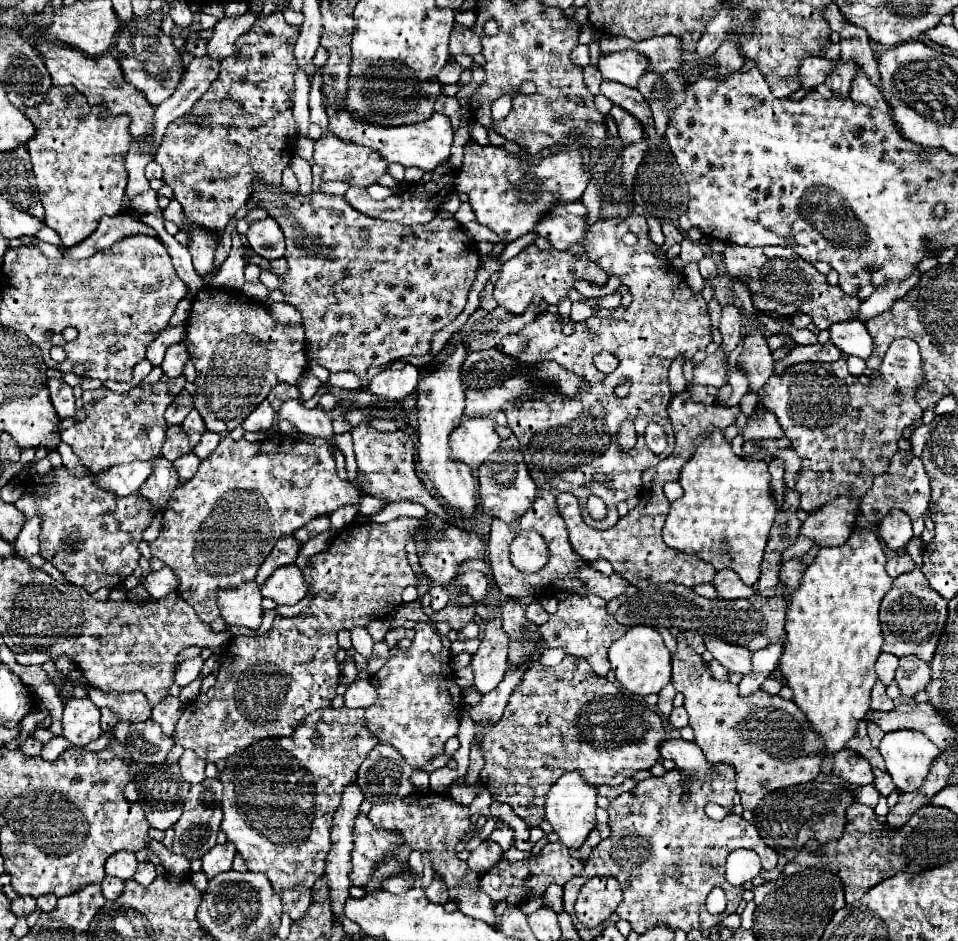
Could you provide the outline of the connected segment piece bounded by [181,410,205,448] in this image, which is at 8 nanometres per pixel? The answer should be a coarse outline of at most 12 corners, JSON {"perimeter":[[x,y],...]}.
{"perimeter":[[191,410],[181,428],[195,448],[205,432],[197,410]]}

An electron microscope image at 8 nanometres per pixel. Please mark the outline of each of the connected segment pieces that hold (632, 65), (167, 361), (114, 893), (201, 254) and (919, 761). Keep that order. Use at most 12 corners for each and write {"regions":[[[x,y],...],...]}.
{"regions":[[[633,50],[601,52],[603,80],[635,86],[647,58]],[[181,344],[167,348],[161,370],[169,378],[183,374],[187,350]],[[113,876],[101,882],[103,896],[117,900],[123,892],[123,882]],[[201,228],[189,230],[199,276],[213,270],[217,242]],[[919,730],[877,748],[901,792],[915,792],[941,750]]]}

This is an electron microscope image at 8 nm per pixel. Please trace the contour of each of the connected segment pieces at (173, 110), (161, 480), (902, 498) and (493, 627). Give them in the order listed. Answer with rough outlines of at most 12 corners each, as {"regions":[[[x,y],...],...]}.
{"regions":[[[194,58],[169,102],[155,108],[153,146],[209,90],[220,62]],[[163,456],[137,490],[157,510],[165,510],[179,474]],[[899,450],[889,474],[861,498],[877,524],[893,508],[911,520],[929,508],[931,488],[921,460]],[[489,620],[471,660],[475,688],[491,692],[507,670],[509,636]]]}

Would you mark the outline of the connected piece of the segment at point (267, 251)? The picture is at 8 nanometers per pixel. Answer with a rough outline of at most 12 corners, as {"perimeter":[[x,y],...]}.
{"perimeter":[[273,218],[249,224],[247,244],[265,260],[281,258],[285,238]]}

